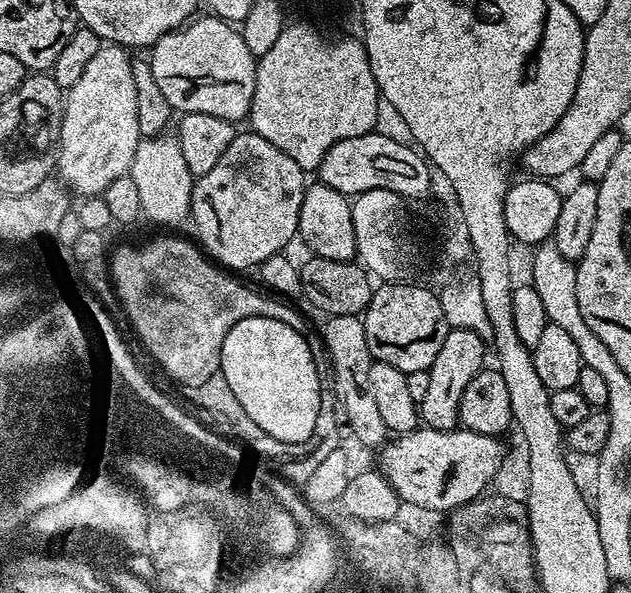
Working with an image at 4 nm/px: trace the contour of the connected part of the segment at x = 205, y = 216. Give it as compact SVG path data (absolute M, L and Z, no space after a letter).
M254 131L240 132L229 143L225 155L217 159L210 171L205 171L191 187L190 224L195 224L194 236L204 253L228 271L259 267L270 256L282 254L296 240L301 215L301 199L305 188L305 170L285 151L273 147L261 134Z

